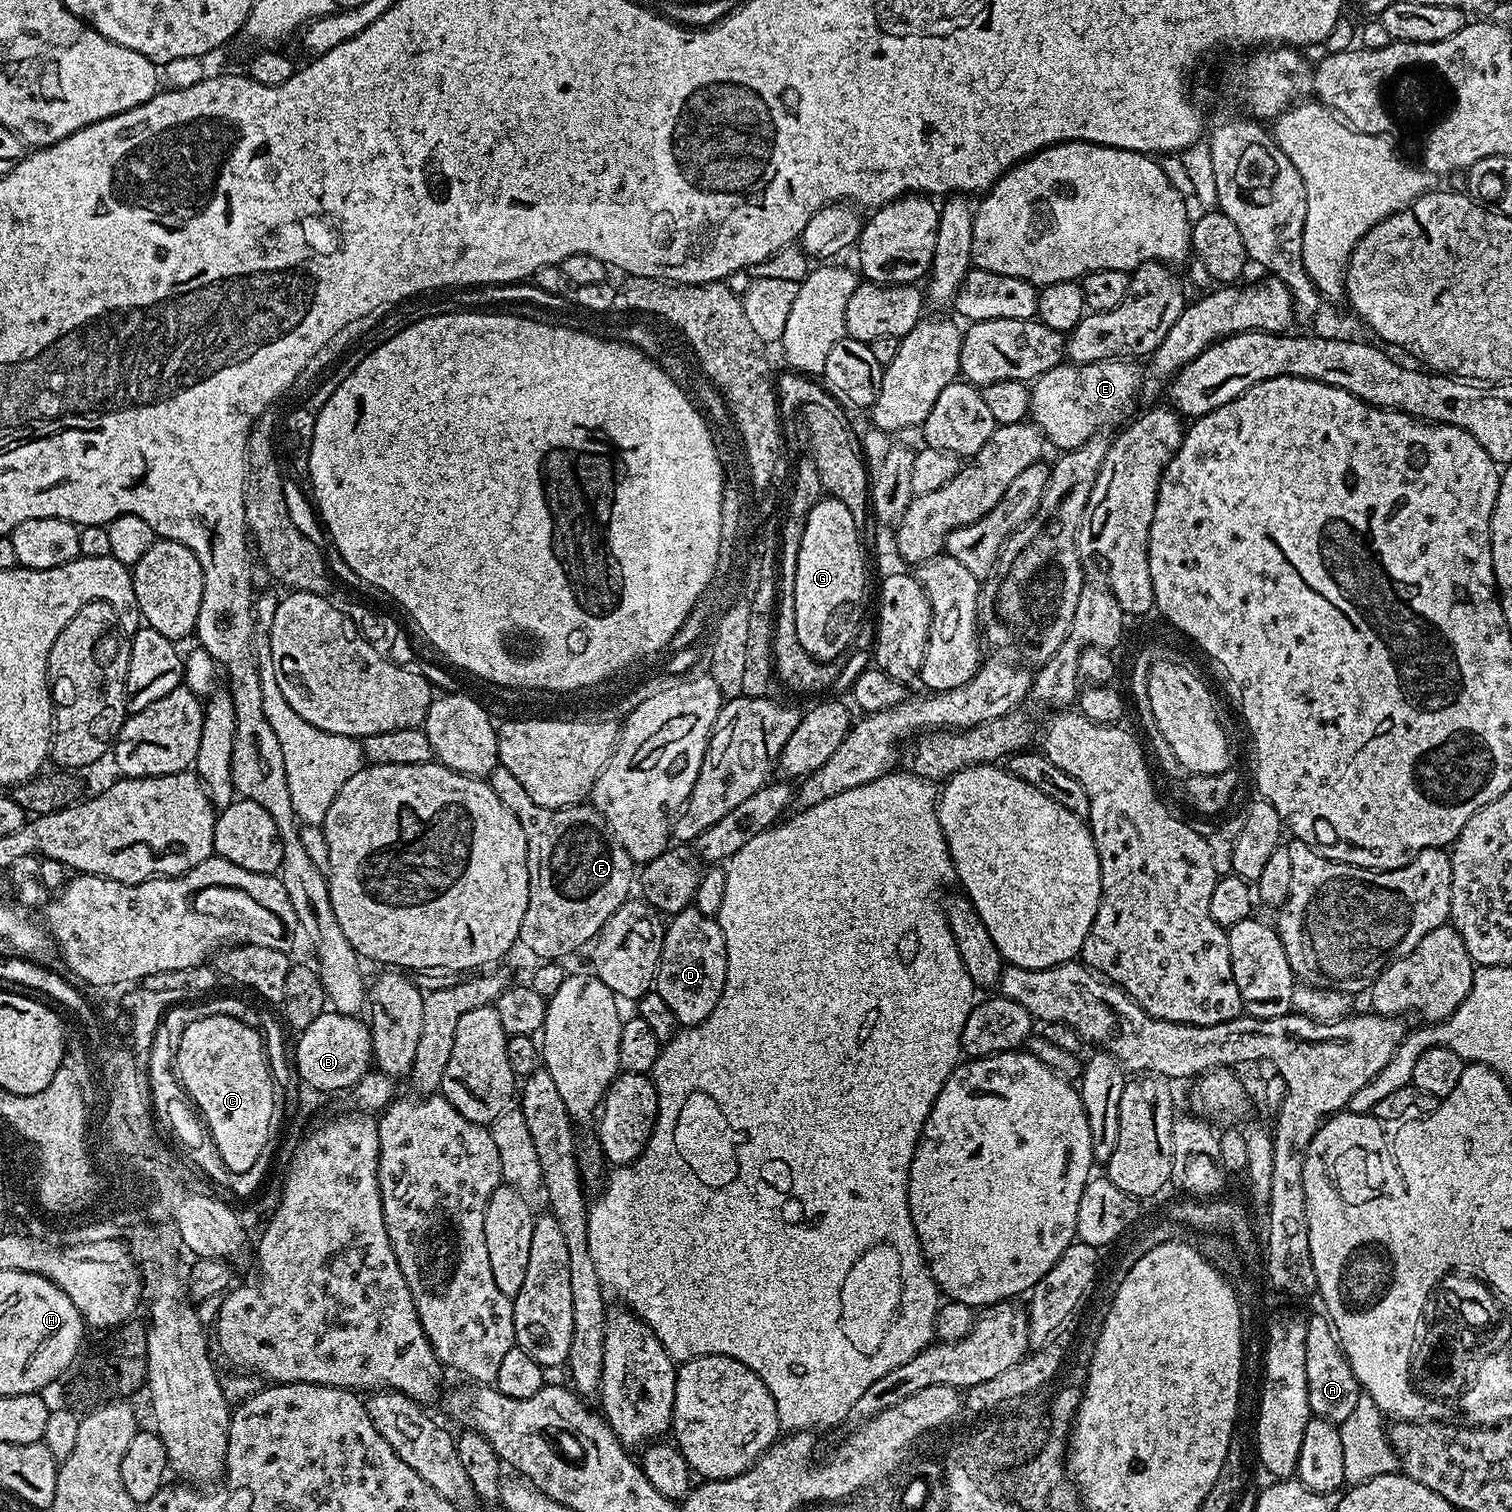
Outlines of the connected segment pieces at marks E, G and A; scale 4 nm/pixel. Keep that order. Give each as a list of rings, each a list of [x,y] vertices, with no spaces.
[[[1128,358],[1089,364],[1062,362],[1031,381],[1031,423],[1040,427],[1045,441],[1059,450],[1077,448],[1111,424],[1119,425],[1142,392],[1142,368]]]
[[[821,498],[810,510],[806,522],[799,529],[798,543],[796,553],[798,554],[798,571],[794,574],[794,630],[798,630],[798,640],[802,642],[802,647],[806,654],[810,654],[816,660],[825,662],[836,662],[841,658],[840,655],[852,644],[852,639],[857,639],[858,633],[862,627],[860,619],[864,616],[864,552],[860,549],[860,531],[861,529],[854,522],[854,514],[846,510],[846,506],[840,500],[831,498]]]
[[[1309,1315],[1306,1326],[1306,1391],[1309,1394],[1309,1410],[1313,1417],[1328,1420],[1339,1426],[1350,1418],[1350,1413],[1362,1395],[1358,1378],[1350,1370],[1350,1362],[1344,1356],[1340,1341],[1336,1339],[1336,1330],[1327,1315]]]

